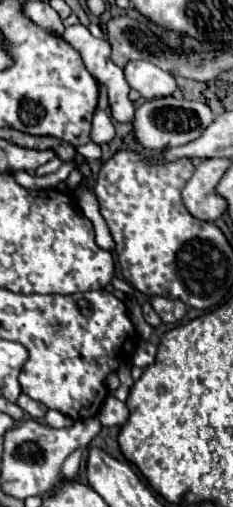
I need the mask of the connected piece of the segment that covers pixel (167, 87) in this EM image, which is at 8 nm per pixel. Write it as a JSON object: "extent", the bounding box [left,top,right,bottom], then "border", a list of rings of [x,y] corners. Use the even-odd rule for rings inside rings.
{"extent":[123,61,177,99],"border":[[[131,61],[123,71],[129,87],[139,91],[145,99],[169,97],[177,87],[173,75],[161,71],[149,61]]]}

